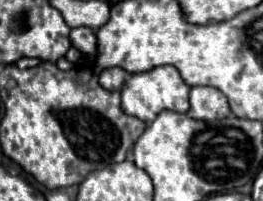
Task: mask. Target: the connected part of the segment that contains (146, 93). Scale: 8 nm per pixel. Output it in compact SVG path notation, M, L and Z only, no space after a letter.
M173 65L155 67L145 73L129 75L129 79L121 87L121 109L127 115L139 117L141 121L145 121L149 125L157 117L157 113L161 113L165 109L175 111L175 113L185 113L189 109L189 89L191 87L185 85L185 81L181 79L179 71Z

